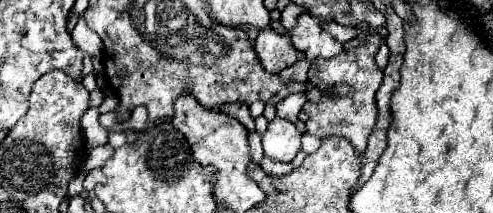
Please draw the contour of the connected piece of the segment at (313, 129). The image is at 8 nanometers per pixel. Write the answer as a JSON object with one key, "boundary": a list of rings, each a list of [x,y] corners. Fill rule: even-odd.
{"boundary":[[[367,34],[361,44],[352,50],[344,50],[333,58],[319,58],[311,62],[309,68],[309,82],[322,92],[323,96],[318,103],[306,102],[303,111],[307,118],[307,132],[317,138],[327,138],[327,136],[345,136],[355,150],[365,152],[367,138],[375,126],[375,92],[383,82],[383,72],[375,64],[375,52],[381,46],[381,36],[379,34]],[[331,84],[347,84],[351,88],[351,96],[337,97],[331,94],[329,88]]]}

